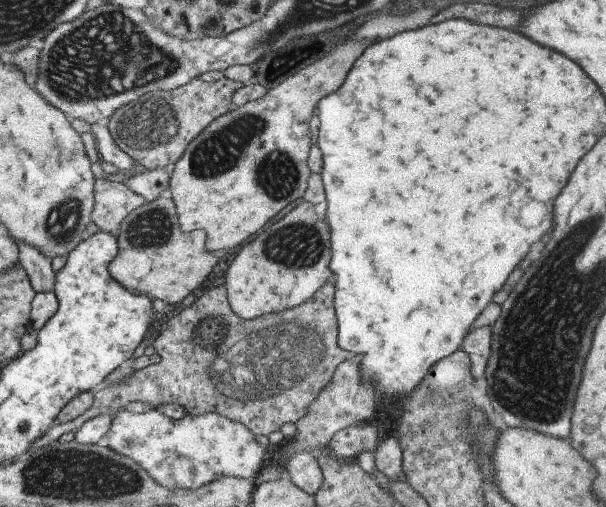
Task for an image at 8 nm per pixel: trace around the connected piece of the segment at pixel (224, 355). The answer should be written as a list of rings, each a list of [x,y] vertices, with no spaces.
[[[329,284],[329,286],[323,286],[323,288],[319,288],[319,292],[315,292],[310,299],[307,299],[305,302],[302,302],[297,307],[286,308],[285,311],[274,312],[273,314],[265,314],[255,316],[254,319],[242,319],[240,316],[237,316],[229,306],[226,297],[226,289],[224,286],[212,287],[207,290],[207,292],[203,293],[199,298],[193,302],[187,308],[183,308],[179,313],[173,315],[167,322],[164,324],[163,331],[157,336],[154,340],[154,344],[156,345],[156,351],[159,355],[159,362],[157,364],[149,364],[145,368],[141,370],[135,371],[130,378],[121,383],[120,385],[107,385],[101,389],[99,389],[93,397],[91,406],[80,414],[78,417],[75,417],[72,421],[67,422],[57,422],[51,425],[37,440],[34,440],[25,452],[23,452],[24,456],[30,455],[30,453],[40,448],[41,446],[45,446],[49,444],[51,441],[57,441],[57,439],[66,432],[73,431],[87,419],[92,419],[93,417],[98,417],[101,415],[111,415],[116,411],[123,409],[126,405],[131,402],[144,402],[145,404],[151,405],[152,408],[157,408],[159,405],[164,405],[167,403],[177,403],[180,407],[183,407],[187,413],[190,415],[200,415],[203,413],[210,413],[213,411],[214,413],[219,413],[219,416],[227,417],[227,420],[235,421],[235,424],[242,424],[245,428],[250,429],[251,433],[256,435],[266,435],[269,432],[273,432],[278,430],[279,426],[285,424],[285,422],[291,422],[294,424],[294,421],[300,419],[304,412],[306,411],[307,405],[317,396],[317,393],[329,382],[331,375],[335,372],[335,367],[341,361],[347,361],[350,358],[353,358],[354,354],[341,350],[338,347],[336,341],[336,332],[337,332],[337,323],[336,316],[333,308],[333,286]]]

